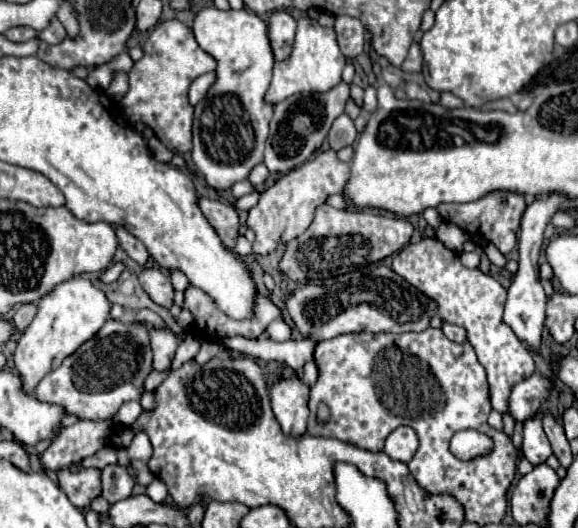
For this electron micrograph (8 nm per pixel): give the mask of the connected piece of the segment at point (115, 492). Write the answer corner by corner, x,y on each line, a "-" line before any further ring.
115,463
115,465
107,465
105,469
101,469
101,485
103,485
103,497
113,505
121,499
127,499
135,483
127,467
121,463

